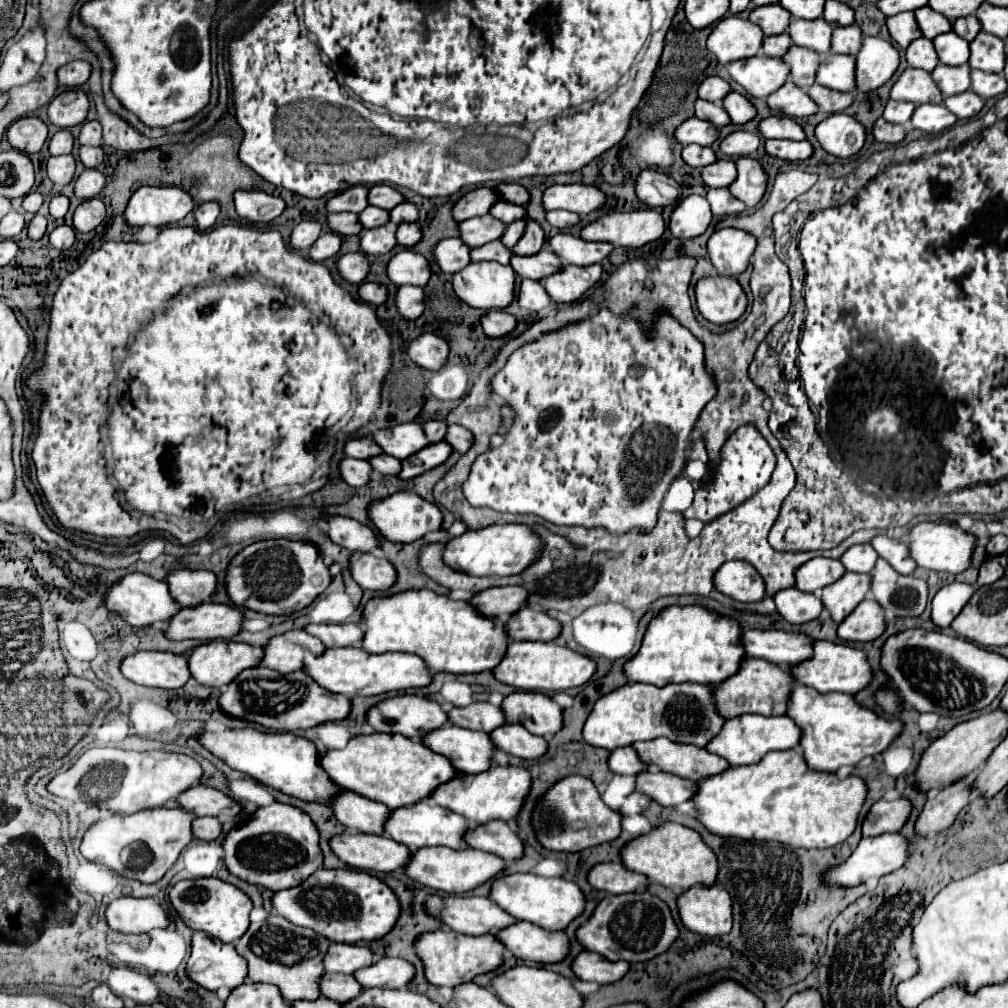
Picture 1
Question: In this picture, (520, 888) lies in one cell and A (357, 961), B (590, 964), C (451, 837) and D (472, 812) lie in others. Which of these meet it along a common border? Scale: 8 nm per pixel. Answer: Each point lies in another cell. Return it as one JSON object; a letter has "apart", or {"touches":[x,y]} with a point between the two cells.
{"A":"apart","B":"apart","C":"apart","D":"apart"}

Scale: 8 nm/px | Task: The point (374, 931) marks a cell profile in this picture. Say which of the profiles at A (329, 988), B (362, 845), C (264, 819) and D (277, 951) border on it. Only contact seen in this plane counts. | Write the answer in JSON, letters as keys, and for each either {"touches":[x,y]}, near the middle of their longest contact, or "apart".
{"A":"apart","B":{"touches":[362,870]},"C":{"touches":[301,883]},"D":{"touches":[304,926]}}

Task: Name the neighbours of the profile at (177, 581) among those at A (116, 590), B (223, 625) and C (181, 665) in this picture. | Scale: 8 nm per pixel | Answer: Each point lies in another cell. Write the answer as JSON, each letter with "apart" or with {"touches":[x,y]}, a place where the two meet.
{"A":{"touches":[171,594]},"B":{"touches":[196,605]},"C":"apart"}

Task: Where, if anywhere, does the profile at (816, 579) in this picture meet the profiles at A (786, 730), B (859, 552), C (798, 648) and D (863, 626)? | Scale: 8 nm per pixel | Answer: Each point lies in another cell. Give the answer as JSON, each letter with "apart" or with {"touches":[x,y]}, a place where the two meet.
{"A":"apart","B":{"touches":[843,565]},"C":"apart","D":"apart"}

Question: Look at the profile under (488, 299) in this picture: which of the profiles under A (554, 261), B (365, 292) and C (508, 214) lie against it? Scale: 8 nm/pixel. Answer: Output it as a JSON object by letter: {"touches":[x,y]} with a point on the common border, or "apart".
{"A":{"touches":[513,269]},"B":"apart","C":"apart"}

